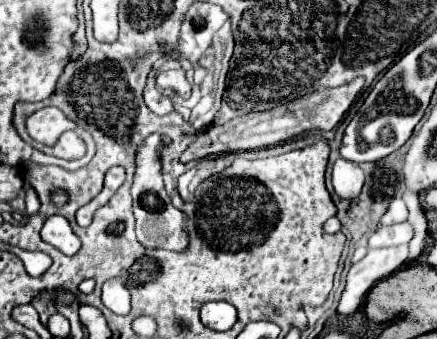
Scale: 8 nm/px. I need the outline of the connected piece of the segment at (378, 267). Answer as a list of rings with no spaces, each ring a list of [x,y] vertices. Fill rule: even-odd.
[[[391,248],[369,250],[365,258],[361,258],[349,268],[347,284],[339,300],[339,314],[343,316],[353,314],[361,304],[363,296],[369,292],[369,288],[381,278],[389,276],[385,272],[391,272],[391,270],[395,270],[391,268]]]

